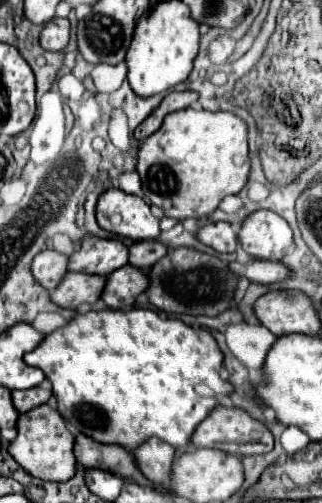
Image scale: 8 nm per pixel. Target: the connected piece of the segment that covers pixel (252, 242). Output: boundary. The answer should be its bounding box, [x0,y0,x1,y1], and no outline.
[237,211,293,261]

